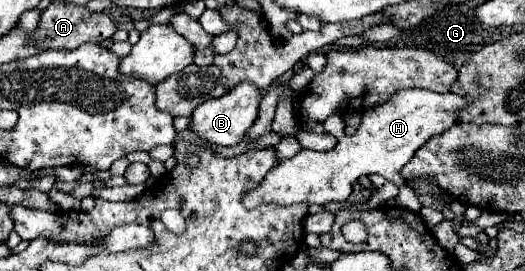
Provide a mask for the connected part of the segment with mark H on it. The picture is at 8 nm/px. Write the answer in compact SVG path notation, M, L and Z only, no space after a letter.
M408 88L408 90L400 90L400 94L396 94L392 100L384 102L382 106L378 108L372 108L372 110L366 110L362 114L362 122L356 130L356 134L348 136L345 134L345 124L343 117L338 115L332 115L327 118L324 123L324 129L332 135L334 135L338 144L334 150L330 152L316 152L316 150L300 150L296 156L288 158L288 160L282 160L278 162L268 174L266 178L250 190L250 194L244 194L242 198L242 204L244 208L256 208L256 206L262 206L262 204L276 204L276 206L290 206L290 204L328 204L328 202L344 202L350 192L352 192L352 186L354 182L362 176L362 174L380 174L384 176L386 180L394 182L398 188L404 186L404 178L400 176L400 168L414 156L414 152L424 146L432 136L436 134L442 134L444 130L448 130L454 122L456 122L456 110L468 106L474 98L468 98L468 96L456 96L452 92L448 94L438 94L438 92L432 92L432 90L420 90L420 88Z

